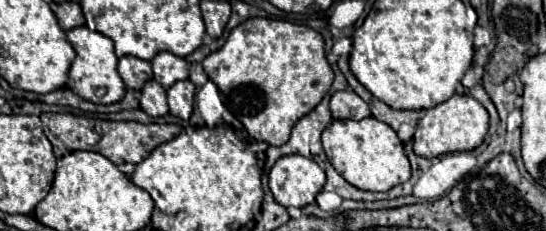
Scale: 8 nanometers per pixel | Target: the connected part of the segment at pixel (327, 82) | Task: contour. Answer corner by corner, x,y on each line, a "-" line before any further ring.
255,17
237,25
229,33
225,45
205,57
203,69
209,75
209,79
217,83
225,107
243,123
247,133
253,139
265,141
269,145
283,145
289,139
293,125
303,115
313,111
313,107
317,107
317,103
327,95
333,83
333,71
325,59
321,33
317,33
311,27
279,19

